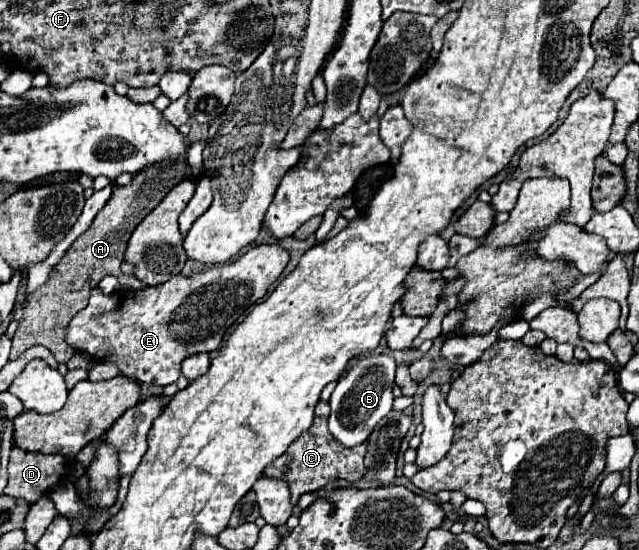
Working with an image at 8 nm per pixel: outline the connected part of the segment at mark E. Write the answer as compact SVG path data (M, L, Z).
M256 245L234 263L216 265L188 277L178 273L156 287L114 291L110 295L94 287L88 305L66 325L66 343L76 353L84 353L94 361L116 365L122 375L146 385L164 387L182 375L180 363L186 357L220 347L228 327L266 295L288 259L288 251L280 245Z

